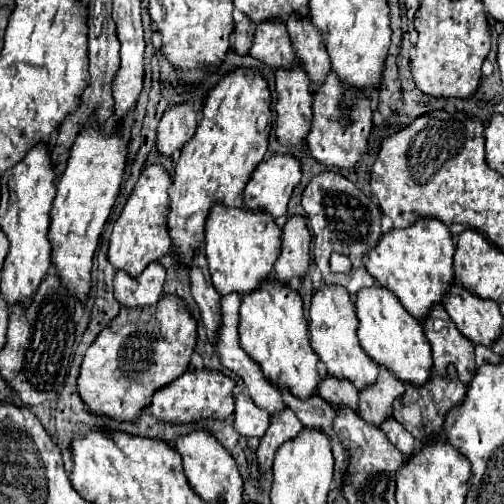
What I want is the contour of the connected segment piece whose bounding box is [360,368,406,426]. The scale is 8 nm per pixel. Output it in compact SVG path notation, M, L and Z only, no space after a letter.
M380 368L376 384L360 392L360 416L366 422L382 426L382 422L392 416L394 400L402 398L404 390L406 386L400 380L396 380L388 370Z

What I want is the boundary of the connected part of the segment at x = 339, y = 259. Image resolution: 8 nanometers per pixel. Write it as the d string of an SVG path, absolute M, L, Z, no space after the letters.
M332 254L330 268L332 268L332 272L348 272L350 262L348 262L348 258L344 258L344 254Z

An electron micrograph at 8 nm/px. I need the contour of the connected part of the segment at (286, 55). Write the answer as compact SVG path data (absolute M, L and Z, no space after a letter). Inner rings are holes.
M270 20L258 24L250 56L258 58L272 70L290 70L294 62L294 50L284 22Z

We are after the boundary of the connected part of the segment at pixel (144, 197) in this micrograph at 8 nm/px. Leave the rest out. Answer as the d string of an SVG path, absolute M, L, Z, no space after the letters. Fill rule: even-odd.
M148 166L142 170L142 176L138 180L138 184L134 186L130 198L126 200L122 214L118 216L118 220L114 222L112 234L110 234L110 248L108 248L108 260L116 270L124 270L130 276L140 276L142 270L150 264L156 262L160 256L170 252L170 238L168 238L168 226L166 226L166 216L168 216L168 204L170 204L170 196L168 196L168 188L172 184L172 178L168 176L164 166Z

